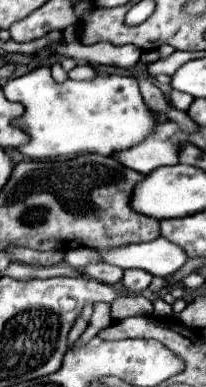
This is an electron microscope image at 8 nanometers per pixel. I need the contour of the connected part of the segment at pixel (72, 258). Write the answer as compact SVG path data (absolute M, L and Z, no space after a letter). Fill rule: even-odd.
M77 248L77 250L65 252L65 262L67 262L71 268L79 270L79 268L83 268L87 262L97 262L97 260L95 260L95 254L89 252L87 248Z

